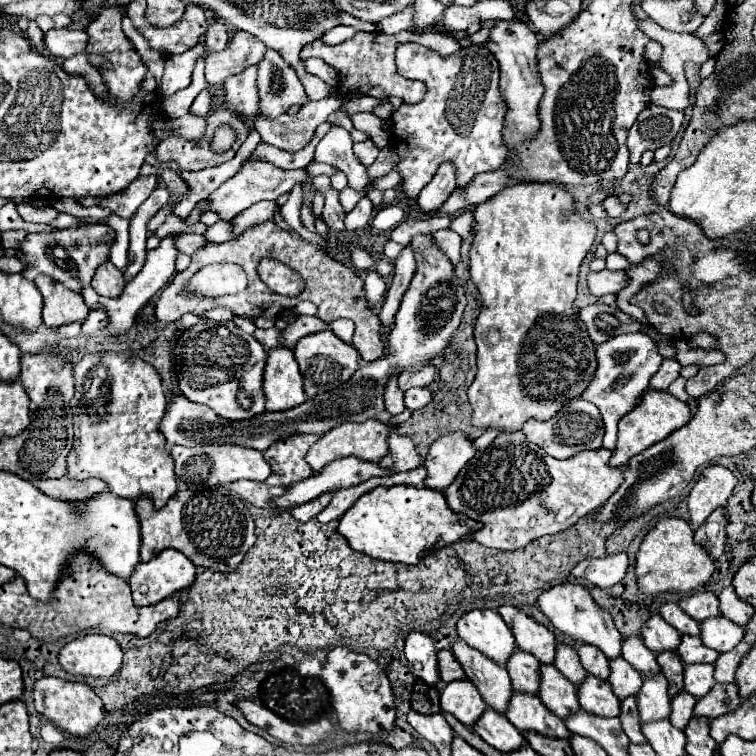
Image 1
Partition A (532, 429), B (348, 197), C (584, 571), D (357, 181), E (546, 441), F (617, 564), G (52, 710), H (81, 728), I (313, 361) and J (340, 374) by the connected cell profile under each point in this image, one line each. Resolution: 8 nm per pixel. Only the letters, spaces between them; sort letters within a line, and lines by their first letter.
A E
B
C F
D
G H
I J

